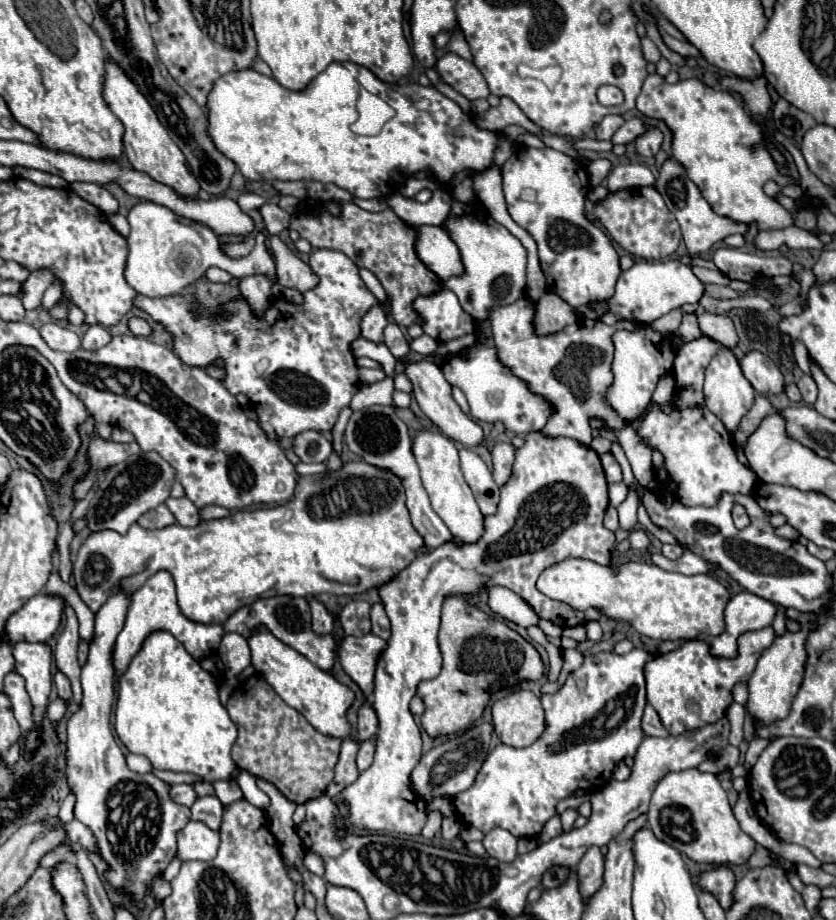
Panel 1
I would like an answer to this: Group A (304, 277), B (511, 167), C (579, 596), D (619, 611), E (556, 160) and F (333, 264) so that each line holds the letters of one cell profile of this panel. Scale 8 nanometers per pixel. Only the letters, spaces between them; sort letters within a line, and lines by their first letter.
A
B E
C D
F

